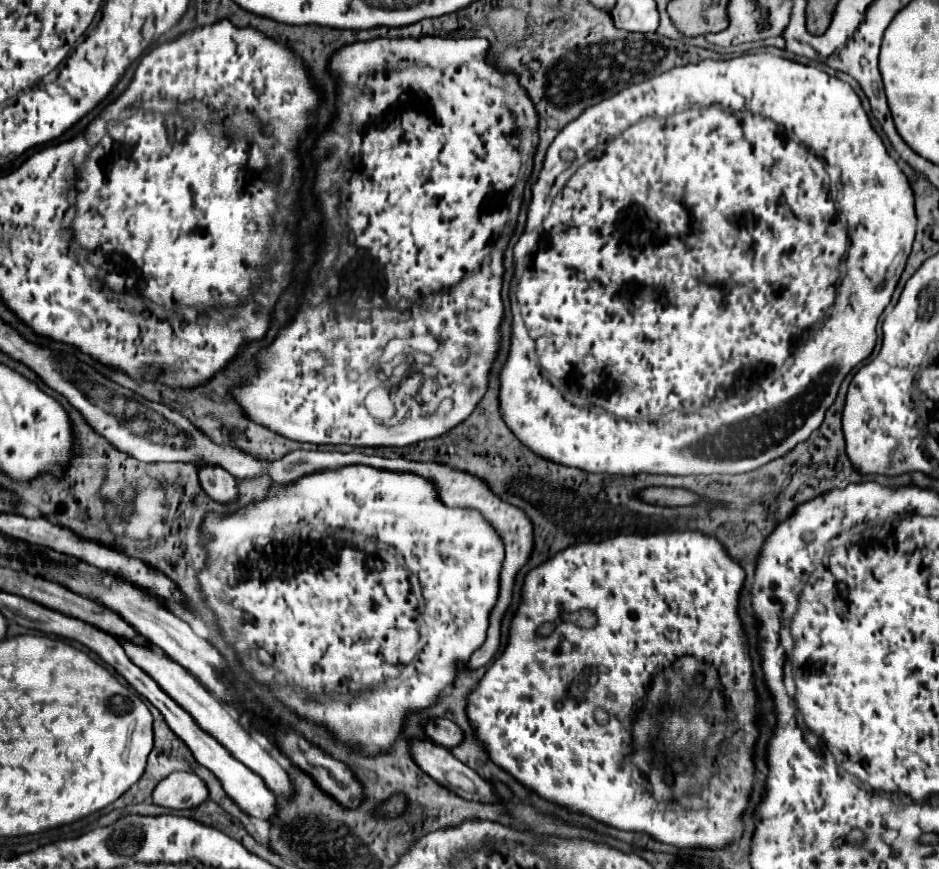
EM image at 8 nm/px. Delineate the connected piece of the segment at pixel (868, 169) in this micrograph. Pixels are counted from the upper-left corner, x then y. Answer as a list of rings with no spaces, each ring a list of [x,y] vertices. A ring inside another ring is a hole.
[[[759,52],[759,54],[745,54],[745,56],[739,56],[739,58],[731,58],[731,60],[701,60],[701,62],[697,62],[697,64],[685,64],[685,66],[677,66],[677,68],[671,68],[671,70],[667,70],[667,72],[663,72],[663,74],[659,74],[659,76],[653,76],[653,78],[649,78],[649,80],[645,80],[645,82],[641,82],[641,84],[633,84],[633,86],[629,86],[629,88],[625,88],[625,90],[623,90],[623,92],[617,92],[617,94],[615,94],[615,96],[611,96],[611,98],[607,98],[607,100],[601,100],[601,102],[599,102],[599,104],[593,104],[593,106],[591,106],[591,108],[587,108],[587,112],[583,112],[583,116],[579,116],[579,118],[575,118],[575,120],[573,120],[573,122],[571,122],[571,124],[567,124],[567,126],[565,126],[565,128],[563,128],[563,130],[561,130],[561,132],[559,132],[559,134],[557,134],[557,136],[555,136],[555,140],[553,140],[553,142],[551,142],[551,146],[549,146],[549,148],[547,148],[547,154],[545,154],[545,160],[543,160],[543,170],[541,170],[541,172],[539,172],[539,178],[537,178],[537,182],[535,182],[535,184],[533,184],[533,186],[531,186],[531,202],[529,202],[529,208],[527,208],[527,224],[529,224],[529,222],[539,222],[539,226],[537,226],[537,230],[535,230],[535,232],[537,232],[537,240],[535,240],[535,242],[533,242],[533,240],[529,240],[529,226],[527,226],[527,250],[515,250],[515,248],[513,248],[513,260],[515,260],[515,268],[517,268],[517,270],[519,270],[519,268],[525,268],[525,264],[527,264],[527,266],[529,266],[529,262],[531,262],[531,266],[529,266],[529,268],[527,268],[527,274],[523,274],[523,276],[521,276],[521,278],[519,278],[519,284],[517,284],[517,302],[519,302],[519,308],[521,308],[521,316],[523,316],[523,322],[525,322],[525,324],[523,324],[523,322],[519,322],[519,308],[517,308],[517,304],[515,304],[515,302],[513,302],[513,306],[511,306],[511,308],[513,308],[513,324],[511,324],[511,346],[509,346],[509,354],[507,354],[507,360],[505,360],[505,364],[503,364],[503,368],[501,368],[501,372],[499,372],[499,412],[501,412],[501,418],[503,418],[503,422],[505,422],[505,424],[507,424],[507,428],[509,428],[509,430],[511,430],[511,432],[513,432],[513,434],[515,434],[515,436],[517,436],[517,438],[519,438],[519,442],[521,442],[521,444],[523,444],[523,446],[527,446],[527,448],[529,448],[529,450],[531,450],[531,452],[535,452],[535,454],[537,454],[537,456],[541,456],[541,458],[545,458],[545,460],[551,460],[551,462],[555,462],[555,464],[563,464],[563,466],[571,466],[571,468],[579,468],[579,470],[583,470],[583,472],[595,472],[595,474],[613,474],[613,476],[635,476],[635,474],[669,474],[669,476],[689,476],[689,474],[743,474],[743,472],[751,472],[751,470],[755,470],[755,468],[759,468],[759,466],[763,466],[763,464],[767,464],[767,462],[771,462],[771,460],[777,460],[777,458],[781,458],[781,456],[785,456],[785,454],[787,454],[787,452],[791,452],[791,450],[793,450],[793,448],[795,448],[795,446],[797,446],[797,444],[801,444],[801,442],[805,442],[805,440],[807,440],[807,438],[809,438],[809,436],[811,436],[811,434],[813,434],[813,432],[815,432],[815,430],[817,430],[817,428],[819,428],[819,426],[821,426],[821,424],[823,424],[823,418],[825,418],[825,412],[827,412],[827,410],[829,410],[829,406],[831,406],[831,404],[833,404],[833,402],[835,402],[835,398],[837,398],[837,392],[839,392],[839,386],[841,386],[841,382],[843,382],[843,380],[845,380],[845,376],[847,376],[847,374],[849,374],[849,372],[851,372],[851,370],[853,370],[853,368],[855,368],[855,366],[857,366],[857,364],[861,364],[861,362],[863,362],[863,360],[865,360],[865,358],[869,358],[869,354],[871,354],[871,352],[873,352],[873,348],[875,348],[875,342],[877,342],[877,334],[875,334],[875,326],[877,326],[877,320],[879,320],[879,316],[881,316],[881,312],[883,312],[883,310],[885,310],[885,306],[887,306],[887,304],[889,304],[889,302],[891,302],[891,296],[893,296],[893,292],[895,292],[895,286],[897,286],[897,282],[899,282],[899,278],[901,278],[901,272],[903,272],[903,268],[905,268],[905,264],[907,264],[907,258],[909,258],[909,254],[911,254],[911,246],[913,246],[913,240],[915,240],[915,230],[917,230],[917,216],[915,216],[915,200],[913,200],[913,190],[911,190],[911,186],[909,186],[909,180],[908,180],[908,179],[907,179],[907,176],[905,176],[905,174],[903,174],[903,172],[901,172],[901,170],[899,170],[899,166],[897,166],[897,162],[895,162],[895,160],[893,160],[893,158],[891,158],[891,156],[889,156],[889,154],[887,154],[887,150],[885,150],[885,144],[883,144],[883,140],[881,140],[881,136],[879,136],[879,134],[877,134],[877,132],[875,132],[875,128],[873,128],[873,126],[871,126],[871,120],[869,120],[869,116],[867,116],[867,112],[865,112],[865,110],[863,110],[863,106],[861,106],[861,100],[859,100],[859,96],[857,96],[857,92],[855,92],[855,90],[853,90],[853,88],[851,88],[851,84],[849,84],[849,82],[843,82],[843,80],[839,80],[839,78],[837,78],[837,76],[829,76],[829,74],[827,74],[827,72],[823,72],[823,70],[819,70],[819,68],[813,68],[813,66],[805,66],[805,64],[799,64],[799,62],[793,62],[793,60],[787,60],[787,58],[781,58],[781,56],[775,56],[775,54],[767,54],[767,52]],[[559,148],[573,148],[573,152],[575,152],[575,160],[581,160],[581,158],[585,158],[585,160],[587,160],[587,162],[583,162],[583,164],[581,164],[581,166],[579,166],[579,168],[577,168],[577,172],[575,172],[575,174],[573,174],[573,176],[571,176],[571,178],[569,178],[569,180],[567,180],[567,182],[565,182],[565,186],[563,186],[563,188],[561,188],[561,190],[559,190],[559,192],[557,192],[557,194],[555,194],[555,196],[551,196],[551,188],[553,188],[553,184],[555,184],[555,180],[557,180],[557,176],[559,176],[559,174],[561,174],[561,172],[563,172],[563,170],[567,170],[567,168],[569,168],[569,162],[567,162],[567,160],[563,160],[563,158],[559,158]],[[819,156],[823,156],[823,160],[825,160],[825,162],[827,162],[827,164],[835,164],[835,166],[839,166],[839,170],[840,170],[840,171],[841,171],[841,177],[840,177],[840,179],[841,179],[841,182],[842,182],[842,184],[839,184],[839,183],[838,183],[838,182],[839,182],[839,180],[838,180],[838,181],[837,181],[837,183],[836,183],[836,185],[835,185],[835,187],[836,187],[836,189],[837,189],[837,197],[838,197],[838,195],[839,195],[839,200],[841,200],[841,202],[843,202],[843,204],[845,204],[845,212],[843,212],[843,216],[837,216],[837,212],[835,212],[835,207],[836,207],[836,200],[837,200],[837,197],[836,197],[836,199],[835,199],[835,202],[833,202],[833,198],[831,198],[831,194],[829,194],[829,176],[827,176],[827,172],[825,172],[825,168],[823,168],[823,160],[821,160],[821,158],[819,158]],[[807,206],[809,206],[809,208],[811,208],[811,210],[809,210],[809,212],[805,212],[805,208],[807,208]],[[695,220],[697,220],[697,230],[699,230],[699,232],[703,232],[703,236],[701,236],[701,234],[699,234],[699,232],[691,232],[691,222],[693,222],[693,224],[695,224]],[[845,252],[847,252],[847,254],[846,254],[846,256],[847,256],[847,258],[846,258],[846,260],[845,260],[845,263],[846,263],[846,267],[847,267],[847,270],[846,270],[846,272],[847,272],[847,275],[849,275],[849,286],[847,286],[847,288],[839,288],[839,292],[837,292],[837,290],[835,290],[835,284],[837,284],[837,280],[839,280],[839,262],[841,262],[841,260],[843,260],[843,256],[845,256]],[[829,306],[831,306],[831,310],[829,310],[829,314],[827,314],[827,316],[823,316],[823,314],[821,314],[821,310],[823,310],[823,308],[829,308]],[[549,376],[553,376],[553,378],[557,378],[557,380],[565,380],[565,384],[567,384],[567,388],[569,388],[569,392],[571,392],[571,394],[573,394],[573,396],[575,396],[575,400],[573,400],[573,402],[569,402],[569,400],[565,400],[565,396],[563,396],[563,392],[559,392],[559,390],[557,390],[557,388],[555,388],[555,386],[553,386],[553,384],[551,384],[551,380],[549,380]]]

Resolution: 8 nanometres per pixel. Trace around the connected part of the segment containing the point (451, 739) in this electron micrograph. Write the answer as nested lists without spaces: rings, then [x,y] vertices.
[[[435,718],[433,722],[427,722],[427,724],[423,724],[423,728],[427,730],[425,734],[433,740],[433,742],[437,742],[437,744],[443,744],[443,746],[447,746],[447,748],[453,748],[455,744],[459,744],[461,742],[461,730],[455,726],[455,724],[451,724],[447,718]]]

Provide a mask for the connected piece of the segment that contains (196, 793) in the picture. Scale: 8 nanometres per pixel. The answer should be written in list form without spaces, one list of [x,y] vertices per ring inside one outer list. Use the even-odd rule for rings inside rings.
[[[173,772],[153,790],[153,804],[171,810],[197,808],[209,798],[205,782],[191,772]]]

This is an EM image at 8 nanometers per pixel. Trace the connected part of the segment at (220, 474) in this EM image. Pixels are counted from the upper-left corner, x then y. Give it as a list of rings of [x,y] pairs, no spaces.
[[[207,466],[199,470],[199,480],[203,490],[219,504],[229,504],[233,500],[237,500],[239,494],[239,486],[237,480],[223,468],[215,468],[215,466]]]

